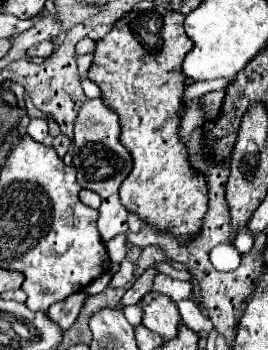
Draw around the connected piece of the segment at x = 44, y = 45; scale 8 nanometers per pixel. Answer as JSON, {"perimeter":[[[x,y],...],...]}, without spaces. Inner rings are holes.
{"perimeter":[[[48,40],[48,42],[40,42],[40,44],[32,46],[32,48],[28,50],[28,56],[38,56],[38,58],[48,58],[48,56],[50,56],[52,52],[54,52],[54,46],[52,46],[52,42]]]}

